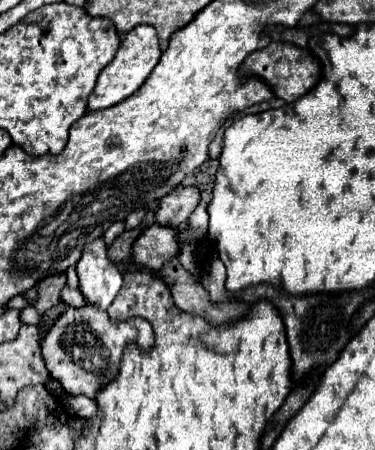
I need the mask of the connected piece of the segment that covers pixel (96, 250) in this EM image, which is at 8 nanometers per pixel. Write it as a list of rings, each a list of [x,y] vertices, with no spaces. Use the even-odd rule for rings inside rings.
[[[102,238],[86,244],[82,258],[76,266],[80,278],[80,292],[84,298],[100,310],[108,310],[122,286],[122,274],[108,258],[108,250]]]

